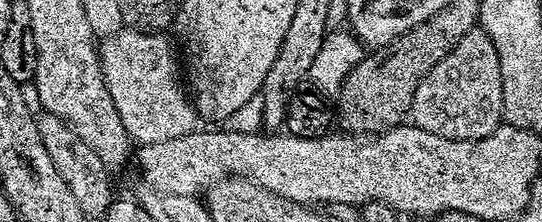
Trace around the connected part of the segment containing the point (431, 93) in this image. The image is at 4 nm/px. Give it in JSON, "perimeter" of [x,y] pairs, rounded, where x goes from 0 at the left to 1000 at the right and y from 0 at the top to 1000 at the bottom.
{"perimeter":[[[878,126],[803,297],[768,414],[758,509],[764,563],[799,608],[839,635],[900,622],[926,563],[928,324],[921,243],[897,131]]]}

